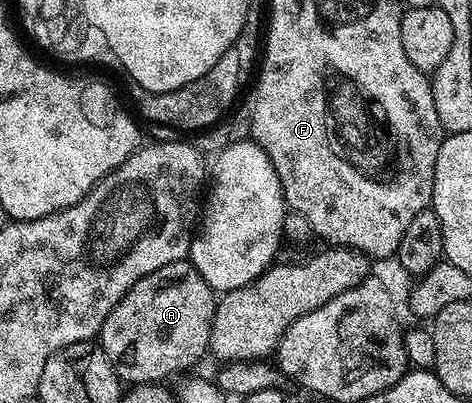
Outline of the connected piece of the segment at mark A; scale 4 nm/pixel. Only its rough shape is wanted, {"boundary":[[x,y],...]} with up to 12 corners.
{"boundary":[[191,259],[146,274],[98,343],[129,385],[210,352],[217,293]]}

